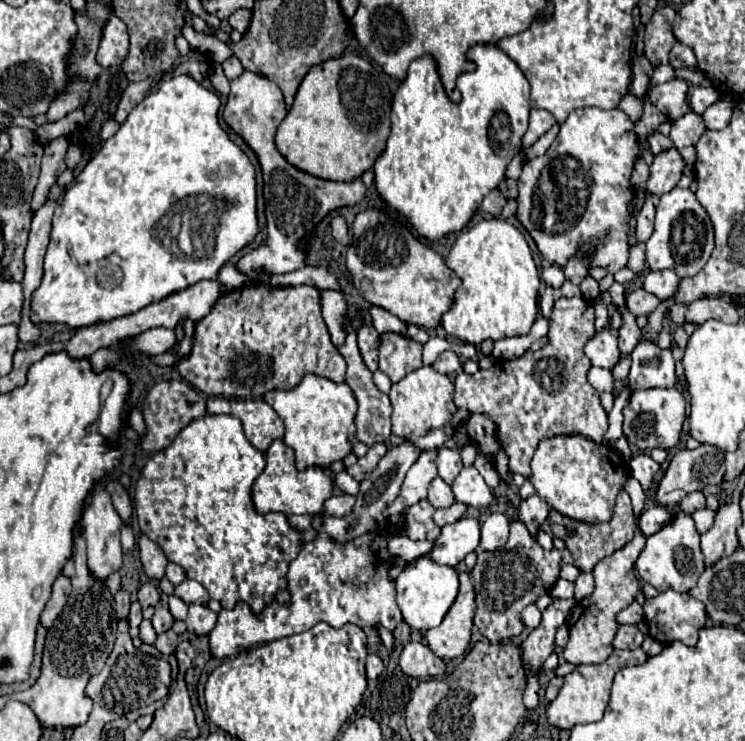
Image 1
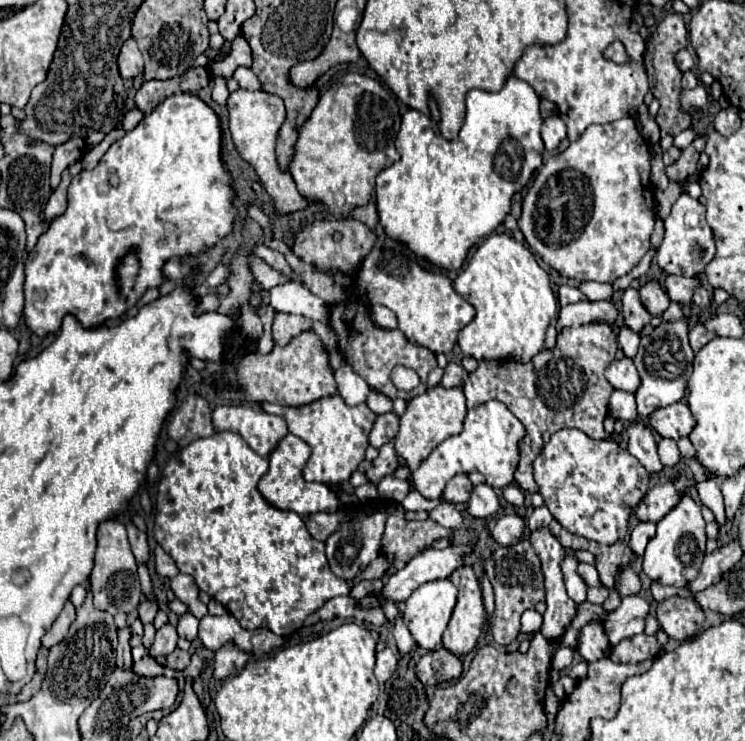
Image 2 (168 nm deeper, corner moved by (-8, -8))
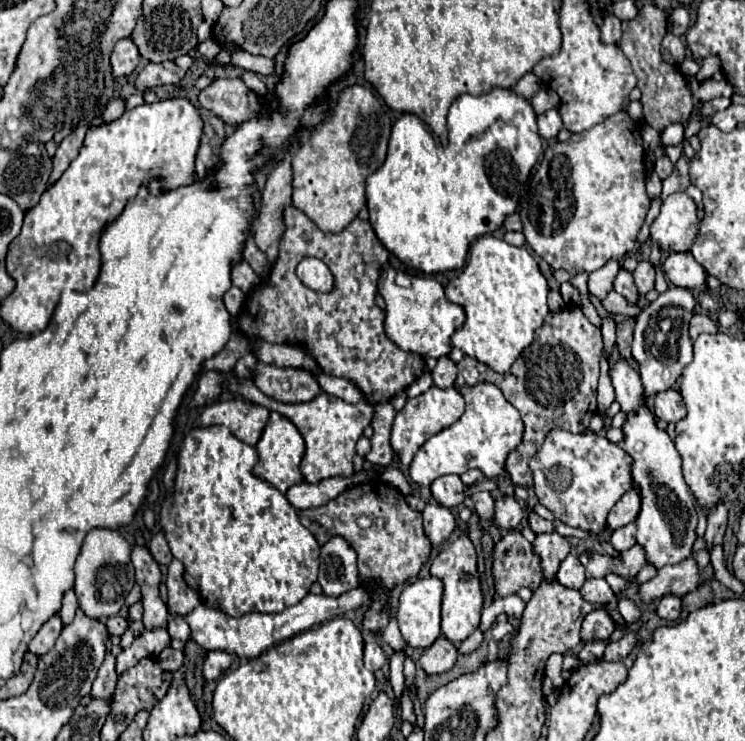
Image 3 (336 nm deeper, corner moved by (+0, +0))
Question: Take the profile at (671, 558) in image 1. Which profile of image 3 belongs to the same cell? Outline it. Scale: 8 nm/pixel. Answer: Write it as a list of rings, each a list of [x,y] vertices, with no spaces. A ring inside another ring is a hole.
[[[621,358],[611,364],[609,376],[615,388],[617,402],[621,404],[621,410],[627,412],[627,422],[623,426],[625,438],[623,442],[619,442],[619,446],[633,458],[633,480],[635,486],[641,490],[641,512],[635,520],[637,544],[645,550],[647,562],[651,566],[661,568],[667,564],[677,564],[691,556],[691,548],[697,538],[697,510],[693,494],[681,474],[681,456],[677,454],[675,444],[667,436],[667,432],[657,430],[651,410],[645,408],[641,400],[643,386],[639,372]]]

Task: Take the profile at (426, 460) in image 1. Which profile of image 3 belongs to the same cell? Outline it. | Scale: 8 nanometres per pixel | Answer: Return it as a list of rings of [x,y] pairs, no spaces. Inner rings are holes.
[[[487,382],[463,388],[463,400],[467,404],[465,414],[453,426],[431,436],[415,454],[409,466],[409,476],[415,484],[431,486],[431,482],[443,474],[463,474],[473,466],[477,466],[487,478],[505,472],[505,460],[523,436],[519,412],[503,398],[497,386]]]

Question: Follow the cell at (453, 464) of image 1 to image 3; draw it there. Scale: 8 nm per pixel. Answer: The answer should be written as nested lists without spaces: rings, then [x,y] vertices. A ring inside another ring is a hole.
[[[447,474],[447,476],[439,476],[433,484],[431,484],[431,492],[433,498],[437,502],[441,502],[443,506],[455,508],[459,506],[465,496],[463,496],[463,482],[457,474]]]

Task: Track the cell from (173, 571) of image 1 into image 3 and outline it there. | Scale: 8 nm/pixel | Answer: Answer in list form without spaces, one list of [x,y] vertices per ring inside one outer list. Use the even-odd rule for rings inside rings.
[[[173,560],[169,566],[167,566],[167,590],[169,590],[169,600],[167,600],[167,606],[171,612],[175,614],[189,614],[193,608],[197,608],[201,604],[201,598],[195,590],[191,590],[185,580],[183,580],[183,566],[179,560]]]

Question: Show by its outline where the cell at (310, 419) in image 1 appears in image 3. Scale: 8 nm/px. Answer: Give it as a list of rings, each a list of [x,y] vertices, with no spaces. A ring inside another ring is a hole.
[[[233,370],[225,372],[225,388],[229,392],[241,394],[243,398],[247,398],[259,406],[269,408],[271,412],[279,412],[281,416],[289,418],[297,426],[297,430],[301,432],[305,446],[307,446],[305,456],[301,460],[301,472],[307,482],[319,482],[319,480],[331,478],[331,476],[351,476],[353,474],[355,444],[361,438],[365,426],[369,426],[369,422],[373,418],[373,406],[369,402],[361,400],[359,404],[347,404],[341,398],[321,392],[319,396],[315,396],[309,402],[285,404],[285,402],[277,402],[277,400],[265,396],[259,388],[255,388],[255,384],[251,380],[239,378]]]

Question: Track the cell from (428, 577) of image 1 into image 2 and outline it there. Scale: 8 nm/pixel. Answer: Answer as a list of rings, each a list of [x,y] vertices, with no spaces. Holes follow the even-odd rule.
[[[447,578],[427,582],[411,594],[411,598],[407,600],[405,612],[403,612],[403,620],[405,620],[405,624],[407,624],[407,628],[409,628],[417,646],[421,646],[425,650],[433,650],[441,644],[441,636],[443,636],[443,632],[449,624],[455,602],[457,602],[457,588]]]

